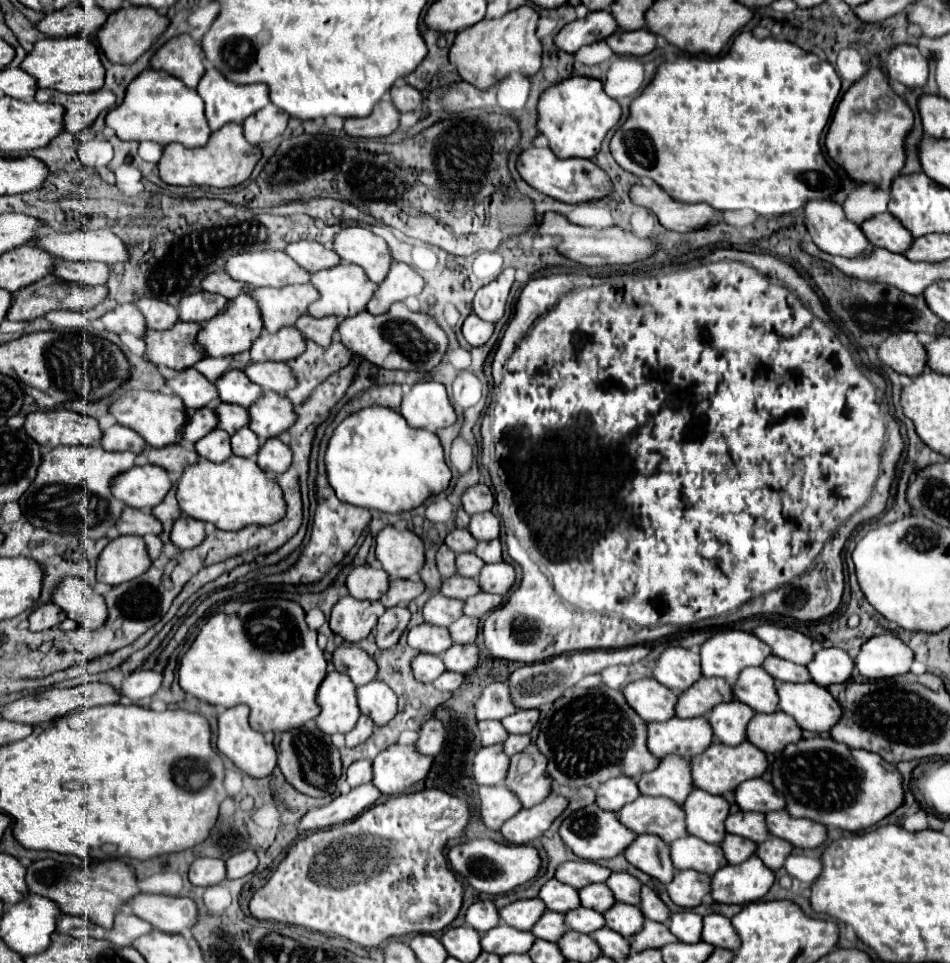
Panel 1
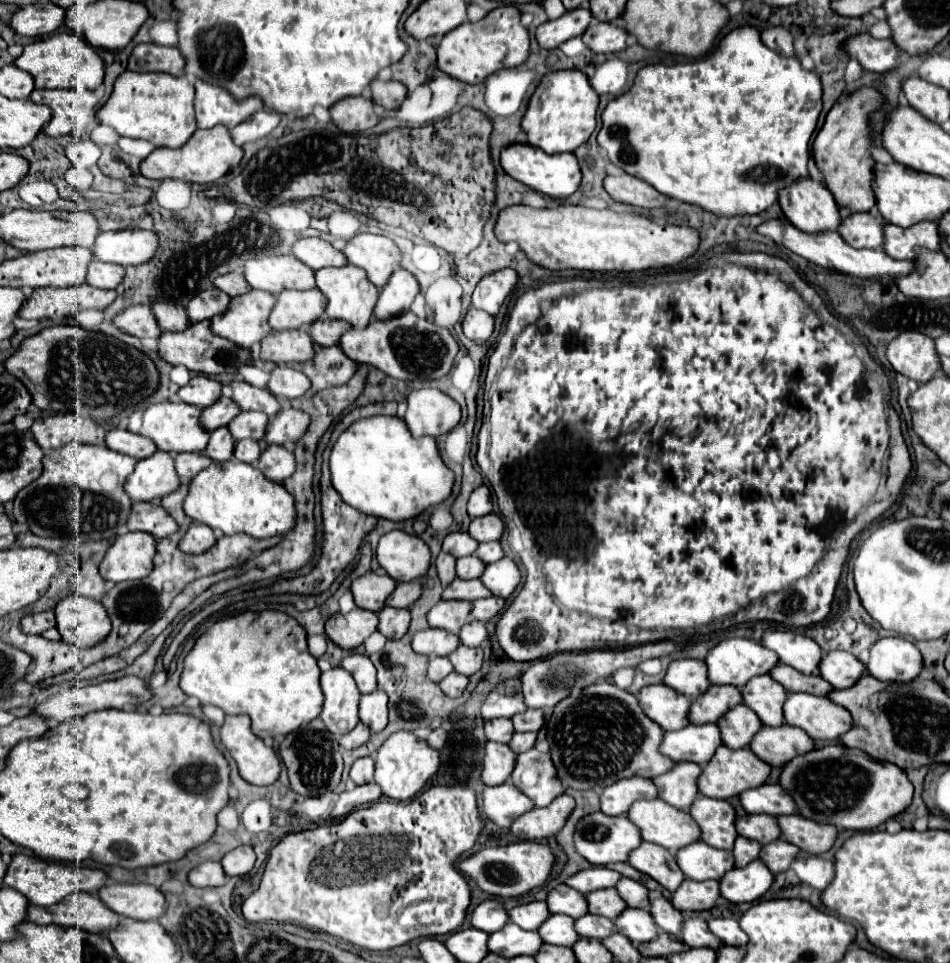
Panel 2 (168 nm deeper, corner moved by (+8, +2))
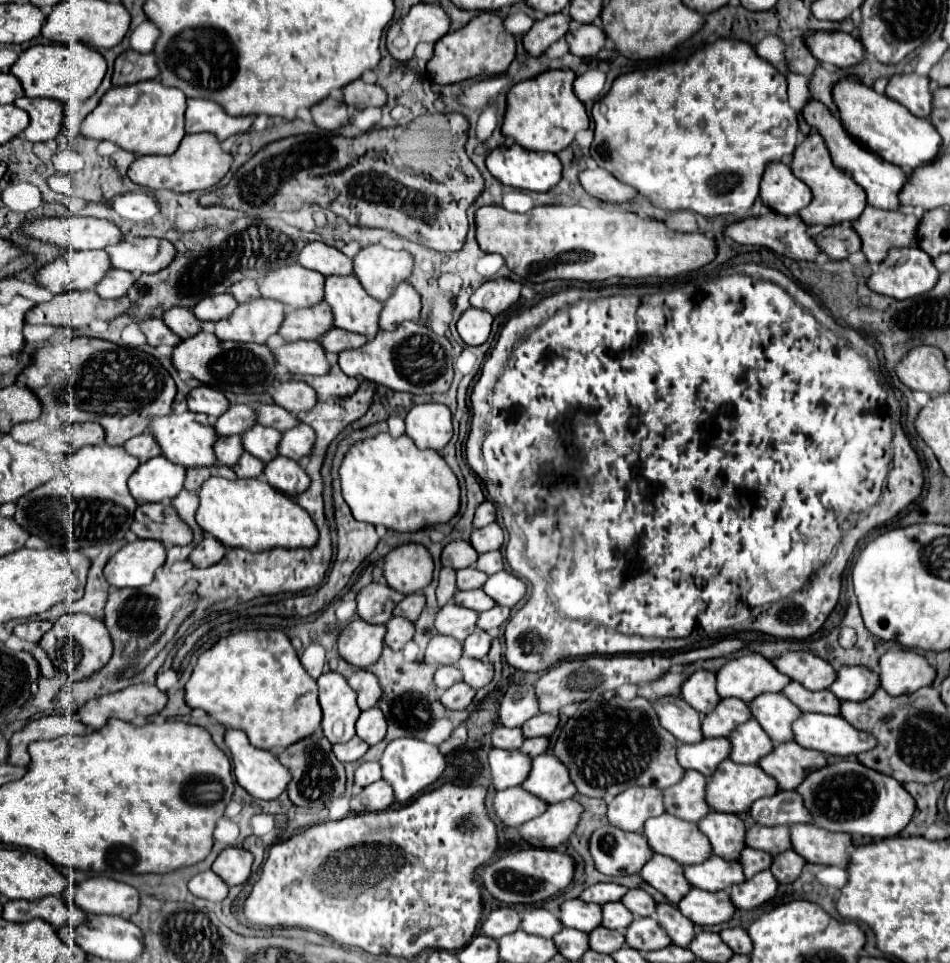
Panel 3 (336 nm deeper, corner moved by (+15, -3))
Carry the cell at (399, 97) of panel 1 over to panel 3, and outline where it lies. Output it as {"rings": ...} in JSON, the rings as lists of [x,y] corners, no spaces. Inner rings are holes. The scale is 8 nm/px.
{"rings":[[[361,79],[343,87],[343,95],[345,95],[345,103],[353,109],[359,109],[359,111],[365,107],[379,107],[381,109],[387,105],[385,89],[379,85],[369,85]]]}

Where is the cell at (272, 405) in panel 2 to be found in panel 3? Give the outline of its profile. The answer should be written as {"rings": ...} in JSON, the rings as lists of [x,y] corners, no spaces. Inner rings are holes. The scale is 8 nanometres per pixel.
{"rings":[[[257,403],[255,405],[255,413],[257,413],[257,419],[261,425],[267,425],[267,427],[275,427],[277,431],[285,431],[293,425],[297,425],[297,417],[293,417],[289,411],[285,411],[283,407],[279,405],[267,405],[267,403]]]}

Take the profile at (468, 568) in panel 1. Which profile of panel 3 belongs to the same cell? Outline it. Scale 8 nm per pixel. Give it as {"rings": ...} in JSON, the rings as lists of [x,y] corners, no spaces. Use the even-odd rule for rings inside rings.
{"rings":[[[467,567],[457,571],[457,587],[459,589],[479,589],[487,581],[487,575],[477,571],[475,567]]]}

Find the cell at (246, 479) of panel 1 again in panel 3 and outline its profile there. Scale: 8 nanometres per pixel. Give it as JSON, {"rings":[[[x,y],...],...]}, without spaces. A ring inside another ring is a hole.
{"rings":[[[209,477],[199,489],[195,521],[205,533],[225,543],[225,547],[241,547],[247,551],[267,551],[275,547],[297,549],[317,543],[317,527],[307,511],[259,477],[235,481]]]}

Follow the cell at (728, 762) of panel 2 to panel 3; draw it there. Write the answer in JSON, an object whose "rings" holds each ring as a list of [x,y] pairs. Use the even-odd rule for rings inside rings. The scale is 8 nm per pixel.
{"rings":[[[725,759],[721,767],[707,779],[707,789],[705,789],[705,801],[711,809],[721,811],[721,813],[743,813],[749,811],[753,801],[765,795],[773,795],[777,791],[777,781],[769,777],[759,765],[737,765],[731,759]]]}

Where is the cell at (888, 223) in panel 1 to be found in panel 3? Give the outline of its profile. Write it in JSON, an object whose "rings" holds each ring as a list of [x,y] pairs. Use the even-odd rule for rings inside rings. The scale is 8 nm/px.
{"rings":[[[851,223],[825,227],[815,239],[829,259],[845,259],[845,253],[851,255],[855,251],[861,251],[861,237]]]}

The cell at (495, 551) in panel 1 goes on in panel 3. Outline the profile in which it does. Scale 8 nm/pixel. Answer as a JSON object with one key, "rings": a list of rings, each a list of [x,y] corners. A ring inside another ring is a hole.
{"rings":[[[489,551],[489,553],[481,553],[477,557],[477,563],[475,567],[487,575],[493,575],[493,573],[499,573],[503,571],[503,555],[501,551]]]}

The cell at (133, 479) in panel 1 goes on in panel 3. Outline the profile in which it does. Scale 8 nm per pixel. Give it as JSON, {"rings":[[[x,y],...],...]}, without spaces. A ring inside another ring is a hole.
{"rings":[[[163,455],[141,463],[129,477],[129,491],[135,501],[141,503],[161,503],[171,501],[181,493],[185,481],[185,467],[169,463]]]}

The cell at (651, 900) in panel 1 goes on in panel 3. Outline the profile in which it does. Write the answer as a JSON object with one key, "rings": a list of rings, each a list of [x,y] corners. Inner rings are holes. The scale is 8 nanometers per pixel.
{"rings":[[[659,903],[657,905],[657,923],[665,929],[665,933],[671,937],[671,941],[679,947],[687,947],[689,941],[695,937],[695,925],[681,915],[681,911],[671,903]]]}

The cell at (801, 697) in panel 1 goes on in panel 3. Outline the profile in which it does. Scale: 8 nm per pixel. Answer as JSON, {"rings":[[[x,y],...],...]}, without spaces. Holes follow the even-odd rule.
{"rings":[[[801,713],[793,721],[793,739],[807,749],[815,749],[827,755],[851,757],[875,747],[875,737],[865,731],[857,731],[843,717]]]}

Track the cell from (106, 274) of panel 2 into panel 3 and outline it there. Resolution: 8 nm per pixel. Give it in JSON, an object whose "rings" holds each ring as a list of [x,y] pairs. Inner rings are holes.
{"rings":[[[109,269],[105,273],[105,279],[101,279],[101,283],[97,283],[95,291],[103,299],[117,299],[127,293],[127,289],[133,285],[133,281],[135,281],[133,273],[121,271],[121,269]]]}

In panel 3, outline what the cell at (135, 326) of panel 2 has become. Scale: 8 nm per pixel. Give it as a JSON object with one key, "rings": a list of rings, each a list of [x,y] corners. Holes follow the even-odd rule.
{"rings":[[[145,319],[139,323],[143,335],[147,337],[149,345],[175,345],[181,339],[177,335],[173,335],[173,331],[169,331],[169,327],[161,321],[161,319]]]}

